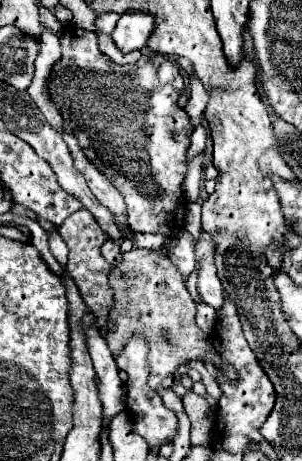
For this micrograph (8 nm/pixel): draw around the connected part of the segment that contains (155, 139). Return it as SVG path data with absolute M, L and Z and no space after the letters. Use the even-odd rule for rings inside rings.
M64 25L60 37L62 57L50 71L48 77L48 93L54 105L64 119L64 129L76 135L78 145L84 149L86 157L112 181L112 185L122 193L132 231L140 233L158 233L158 229L174 237L184 227L184 197L182 197L182 181L186 177L184 153L190 145L190 119L186 111L178 107L178 97L184 89L184 77L180 67L160 53L142 55L132 65L112 63L98 49L98 39L94 33L78 29L74 25Z

